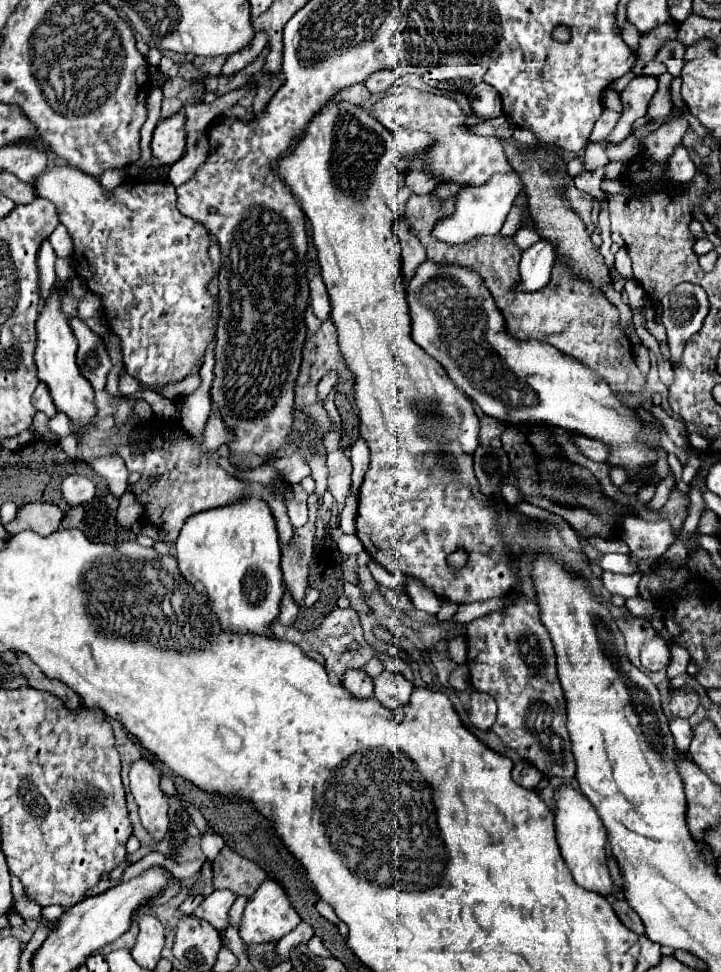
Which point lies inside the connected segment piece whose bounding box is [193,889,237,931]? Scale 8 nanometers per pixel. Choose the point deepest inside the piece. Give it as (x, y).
(215, 909)

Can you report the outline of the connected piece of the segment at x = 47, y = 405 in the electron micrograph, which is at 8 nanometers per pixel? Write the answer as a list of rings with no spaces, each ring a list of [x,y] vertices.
[[[39,383],[33,393],[33,405],[37,411],[43,411],[47,417],[53,417],[57,413],[57,407],[53,405],[53,397],[49,393],[49,387],[45,383]]]

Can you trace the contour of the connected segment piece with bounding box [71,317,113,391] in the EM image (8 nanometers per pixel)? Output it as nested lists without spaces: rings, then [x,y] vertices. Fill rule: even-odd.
[[[71,317],[71,329],[79,341],[79,351],[77,351],[77,365],[81,373],[91,381],[95,391],[105,389],[107,385],[107,375],[113,369],[111,357],[105,349],[103,339],[93,333],[81,319]]]

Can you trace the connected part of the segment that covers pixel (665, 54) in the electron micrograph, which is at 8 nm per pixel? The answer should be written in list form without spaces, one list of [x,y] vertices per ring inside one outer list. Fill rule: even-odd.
[[[667,39],[667,41],[659,47],[655,59],[661,61],[661,63],[665,63],[667,59],[683,59],[683,55],[685,55],[685,45],[683,45],[679,39]]]

